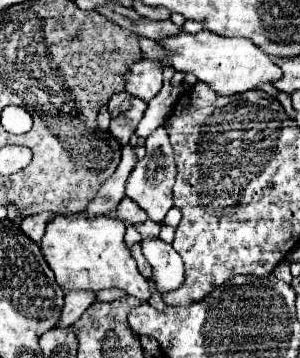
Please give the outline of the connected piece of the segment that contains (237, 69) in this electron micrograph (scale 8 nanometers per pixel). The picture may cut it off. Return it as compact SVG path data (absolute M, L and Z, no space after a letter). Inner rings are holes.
M181 30L179 34L167 36L157 44L167 52L165 58L157 58L161 66L173 66L177 72L195 74L201 82L209 84L221 96L247 92L263 82L275 82L283 76L279 66L273 64L271 58L247 38L227 38L207 30L201 30L197 34Z

